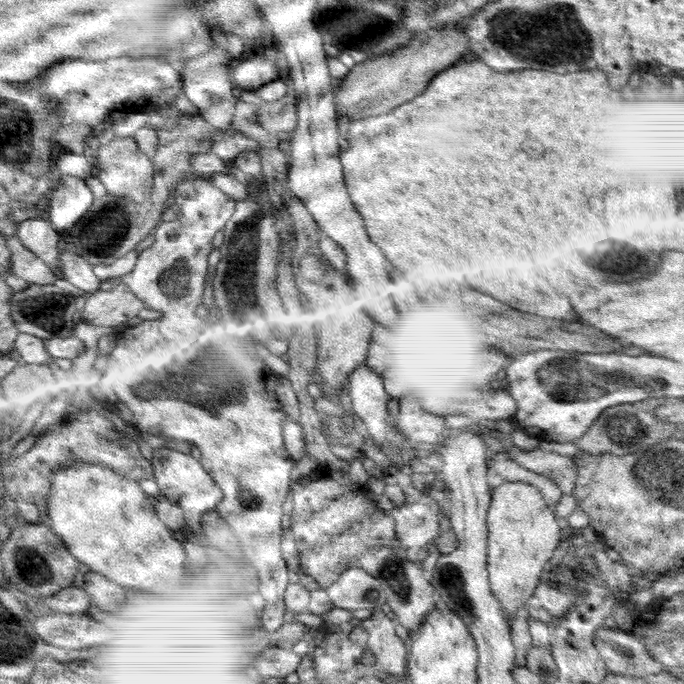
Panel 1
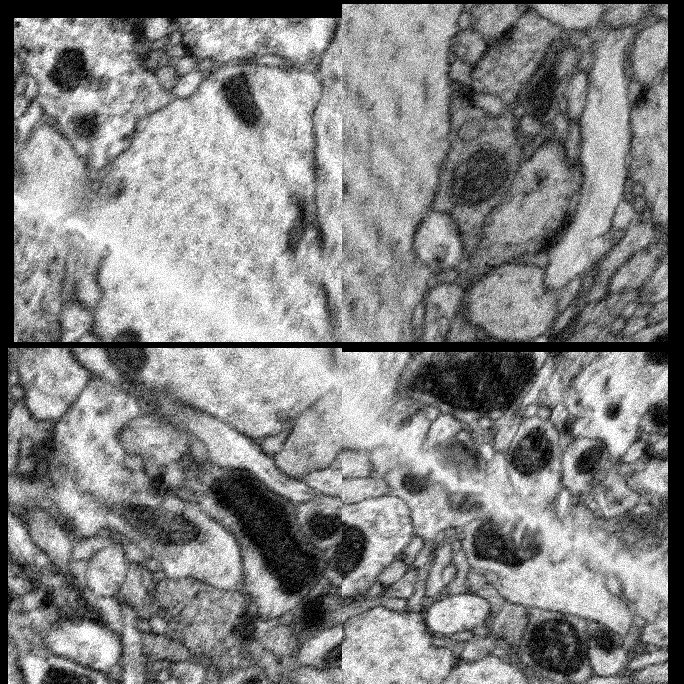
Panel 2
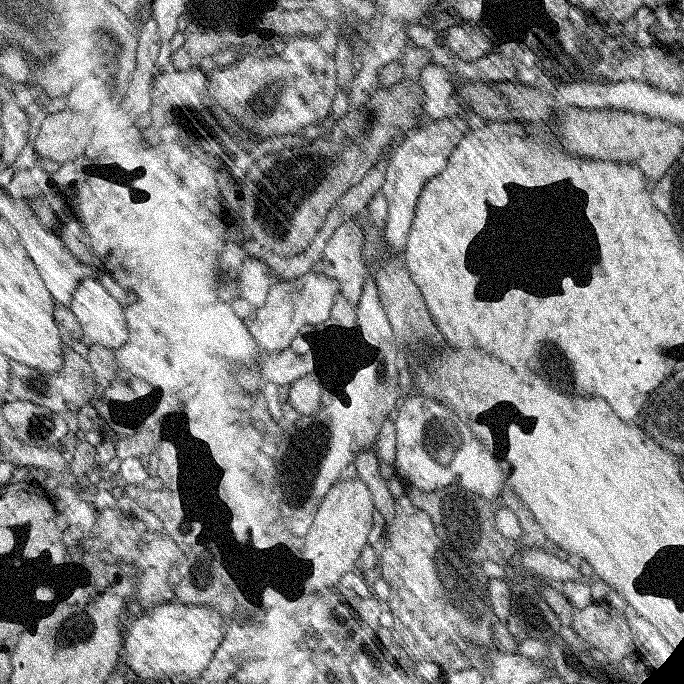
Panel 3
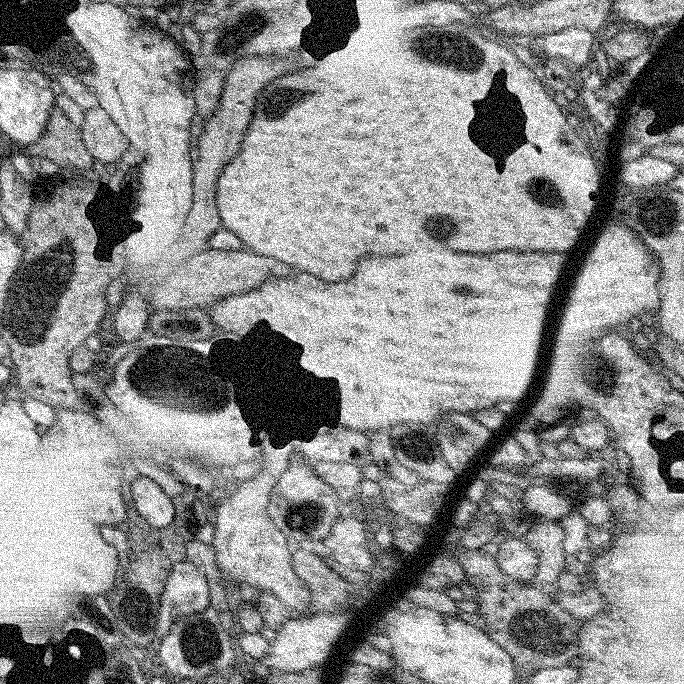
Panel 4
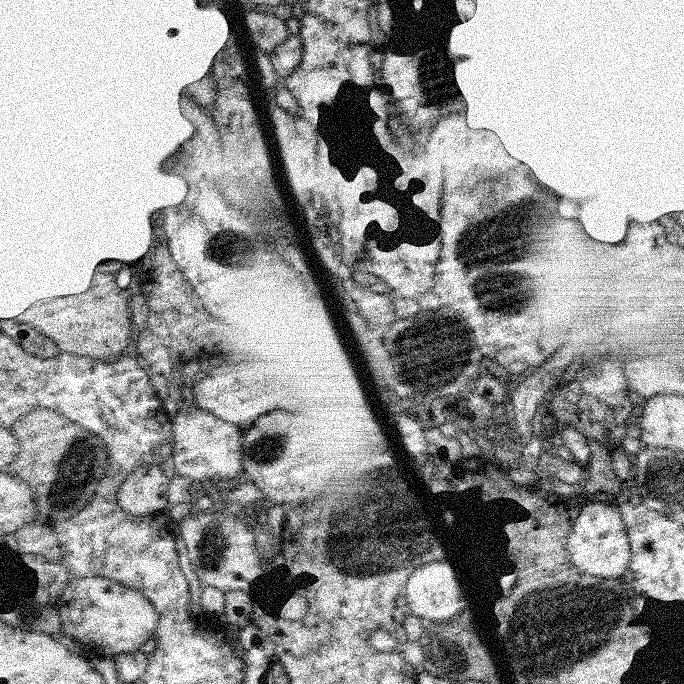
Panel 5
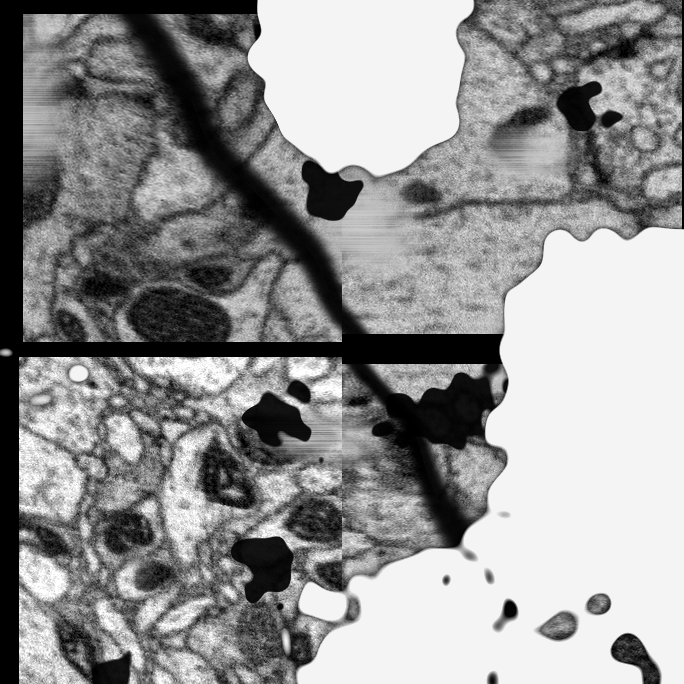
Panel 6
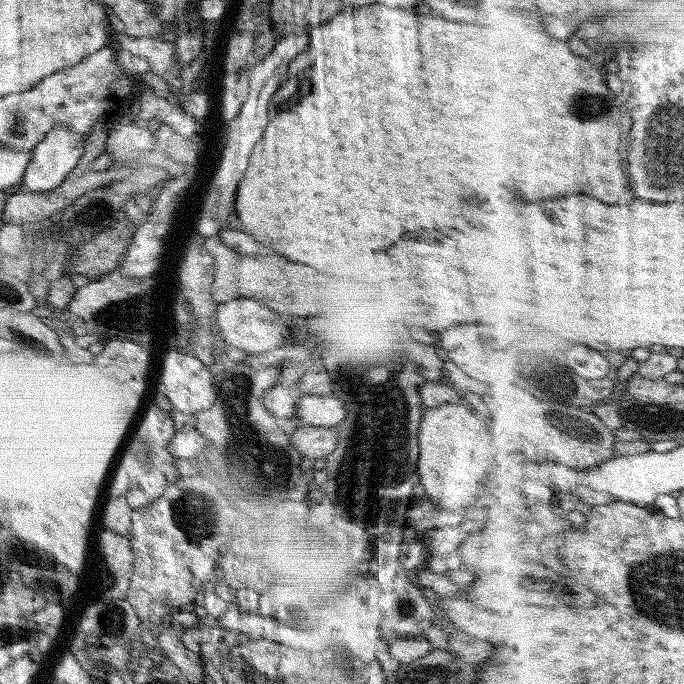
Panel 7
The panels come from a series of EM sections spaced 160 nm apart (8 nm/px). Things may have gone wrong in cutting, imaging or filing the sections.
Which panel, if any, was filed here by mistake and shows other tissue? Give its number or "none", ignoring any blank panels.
5

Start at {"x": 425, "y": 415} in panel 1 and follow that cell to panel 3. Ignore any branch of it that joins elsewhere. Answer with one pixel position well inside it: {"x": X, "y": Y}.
{"x": 304, "y": 394}

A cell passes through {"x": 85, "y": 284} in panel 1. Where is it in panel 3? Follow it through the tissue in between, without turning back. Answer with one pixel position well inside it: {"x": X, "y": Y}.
{"x": 168, "y": 6}

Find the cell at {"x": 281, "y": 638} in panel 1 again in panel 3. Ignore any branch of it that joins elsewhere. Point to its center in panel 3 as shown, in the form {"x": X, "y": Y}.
{"x": 21, "y": 455}

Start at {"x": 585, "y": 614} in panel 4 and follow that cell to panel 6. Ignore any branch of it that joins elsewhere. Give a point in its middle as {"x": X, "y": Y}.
{"x": 409, "y": 519}

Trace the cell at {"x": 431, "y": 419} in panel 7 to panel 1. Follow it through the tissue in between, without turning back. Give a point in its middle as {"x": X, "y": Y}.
{"x": 524, "y": 537}

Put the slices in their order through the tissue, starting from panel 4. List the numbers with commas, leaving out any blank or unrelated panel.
4, 6, 2, 7, 3, 1

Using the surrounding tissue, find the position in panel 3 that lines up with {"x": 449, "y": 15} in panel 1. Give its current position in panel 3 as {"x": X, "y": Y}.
{"x": 655, "y": 129}

